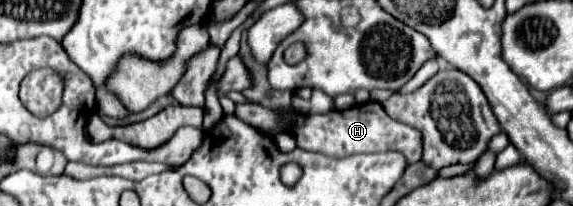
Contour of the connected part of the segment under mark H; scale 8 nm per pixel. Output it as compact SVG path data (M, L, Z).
M365 102L363 106L353 106L349 110L331 110L329 114L305 116L305 124L295 130L297 146L309 152L320 152L327 156L343 158L349 154L375 154L375 152L401 152L409 164L419 162L423 156L423 142L419 130L389 118L379 102Z

